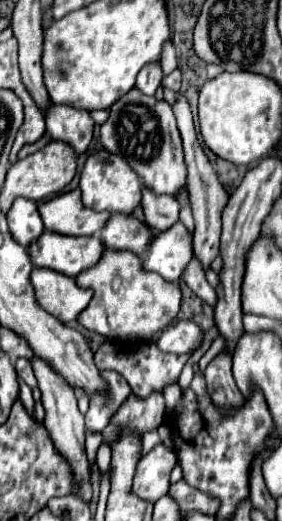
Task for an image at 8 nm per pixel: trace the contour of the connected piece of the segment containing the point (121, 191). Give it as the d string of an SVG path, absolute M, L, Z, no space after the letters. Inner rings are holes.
M98 151L86 159L80 175L80 189L84 205L94 211L132 215L142 203L142 185L138 175L130 169L130 165L126 165L126 161L122 161L122 157L108 151Z

